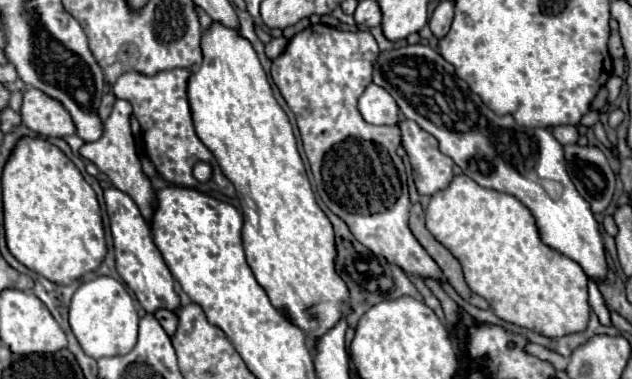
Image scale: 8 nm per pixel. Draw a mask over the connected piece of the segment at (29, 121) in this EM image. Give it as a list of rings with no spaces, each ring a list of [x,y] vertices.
[[[27,88],[21,102],[23,124],[43,136],[65,138],[75,134],[75,124],[65,106],[37,88]]]

